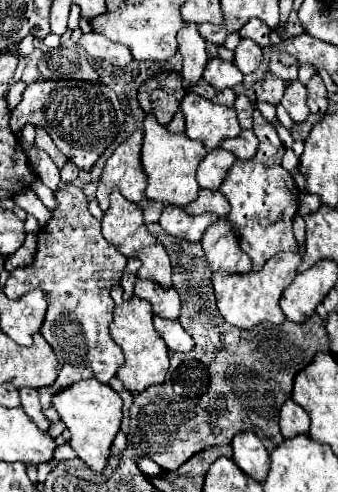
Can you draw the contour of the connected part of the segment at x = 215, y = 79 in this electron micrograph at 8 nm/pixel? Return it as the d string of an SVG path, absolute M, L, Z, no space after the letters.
M211 59L205 67L205 73L203 73L203 79L223 91L223 89L233 89L237 87L241 81L243 81L243 73L229 61L223 61L223 59Z

